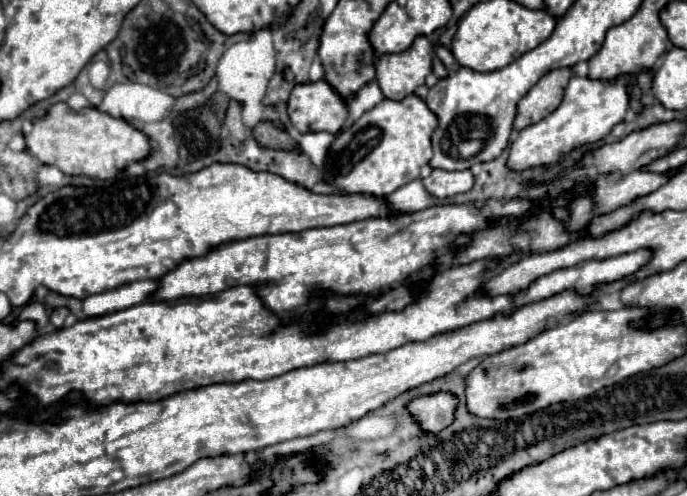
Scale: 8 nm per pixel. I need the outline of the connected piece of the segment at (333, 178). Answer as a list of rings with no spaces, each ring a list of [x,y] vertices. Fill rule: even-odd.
[[[412,94],[400,102],[384,98],[336,136],[326,156],[322,178],[328,186],[342,192],[364,192],[378,198],[388,196],[400,186],[420,178],[420,168],[432,158],[430,136],[436,126],[436,116],[418,96]]]

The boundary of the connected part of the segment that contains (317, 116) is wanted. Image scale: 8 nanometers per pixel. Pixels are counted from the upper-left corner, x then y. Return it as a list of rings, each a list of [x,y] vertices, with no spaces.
[[[326,80],[298,84],[288,100],[288,118],[292,126],[302,134],[336,134],[348,118],[348,104]]]

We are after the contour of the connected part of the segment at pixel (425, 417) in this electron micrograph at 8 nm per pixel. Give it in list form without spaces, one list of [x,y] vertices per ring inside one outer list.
[[[432,394],[418,398],[418,408],[414,410],[416,416],[422,414],[422,428],[428,432],[440,432],[454,420],[454,408],[456,408],[456,398],[452,394]]]

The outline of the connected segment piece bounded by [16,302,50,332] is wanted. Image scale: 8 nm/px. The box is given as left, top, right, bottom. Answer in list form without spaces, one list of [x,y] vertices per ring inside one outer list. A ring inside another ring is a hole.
[[[30,302],[30,304],[26,304],[26,306],[22,308],[22,312],[20,312],[20,316],[16,318],[16,322],[24,322],[24,320],[34,322],[38,332],[48,330],[48,324],[50,324],[48,312],[46,312],[44,304],[40,304],[40,302]]]

